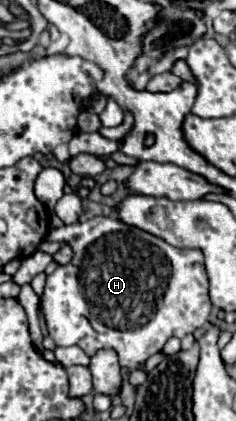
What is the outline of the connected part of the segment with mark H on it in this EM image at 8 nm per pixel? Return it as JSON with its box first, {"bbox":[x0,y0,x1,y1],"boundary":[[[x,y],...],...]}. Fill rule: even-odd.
{"bbox":[42,216,212,370],"boundary":[[[96,216],[96,218],[90,218],[86,222],[76,222],[76,224],[70,224],[70,226],[62,226],[62,228],[56,228],[48,234],[48,240],[54,240],[54,242],[64,242],[72,248],[74,256],[72,260],[66,264],[66,266],[58,266],[54,270],[54,274],[50,274],[46,278],[46,288],[44,288],[44,296],[42,296],[42,312],[46,316],[46,324],[48,324],[48,334],[52,336],[52,340],[56,342],[56,346],[80,346],[88,356],[96,354],[96,350],[100,348],[112,348],[118,352],[118,358],[120,358],[120,366],[122,368],[128,368],[128,370],[134,370],[138,368],[140,364],[144,364],[152,354],[156,354],[158,350],[162,350],[162,346],[166,344],[168,338],[172,336],[178,336],[178,338],[184,338],[186,334],[192,334],[194,330],[198,330],[200,326],[204,326],[204,322],[208,320],[210,316],[210,310],[212,310],[212,304],[210,304],[210,296],[208,296],[208,276],[206,276],[206,268],[204,268],[204,256],[200,250],[182,250],[182,248],[174,248],[170,246],[166,240],[150,234],[150,232],[144,232],[136,226],[128,226],[124,222],[120,222],[118,218],[106,218],[106,216]],[[146,294],[148,294],[148,300],[152,294],[164,294],[164,296],[156,296],[154,298],[154,310],[150,310],[150,318],[146,320]]]}

